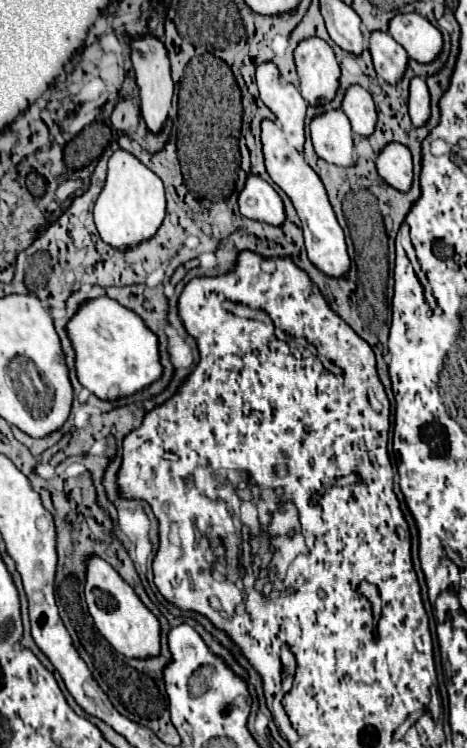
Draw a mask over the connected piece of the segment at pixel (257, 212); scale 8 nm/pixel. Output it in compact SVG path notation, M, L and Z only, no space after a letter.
M252 174L248 176L246 186L238 196L238 204L240 204L240 214L250 220L266 222L270 226L284 224L286 212L284 212L282 198L260 176L252 176Z

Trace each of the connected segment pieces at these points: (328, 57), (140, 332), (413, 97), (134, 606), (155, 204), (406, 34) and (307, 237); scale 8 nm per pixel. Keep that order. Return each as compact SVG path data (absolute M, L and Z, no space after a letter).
M308 38L298 44L294 58L300 76L300 92L308 106L332 102L340 86L340 64L332 48L320 38Z
M110 298L88 300L68 322L68 334L76 350L76 372L84 388L100 400L120 400L146 390L162 378L158 336L130 308Z
M414 78L410 84L410 118L416 128L430 120L430 92L422 78Z
M92 556L88 560L86 602L88 602L90 616L96 622L96 628L114 646L116 652L124 654L126 658L160 656L160 620L138 598L134 588L128 582L124 582L122 576L98 556Z
M116 150L108 162L108 178L94 208L94 222L100 238L116 250L130 250L156 234L166 218L162 180L126 150Z
M398 14L390 22L390 36L420 64L434 62L444 46L442 32L420 14Z
M270 120L262 122L262 144L264 144L264 160L266 160L266 170L270 178L288 194L292 200L304 228L304 242L306 242L306 252L308 260L326 276L330 278L346 278L350 270L350 256L346 250L346 240L344 240L344 230L338 224L334 210L330 206L328 194L324 190L322 180L318 174L306 164L304 156L300 156L296 150L292 150L284 138L284 132Z

